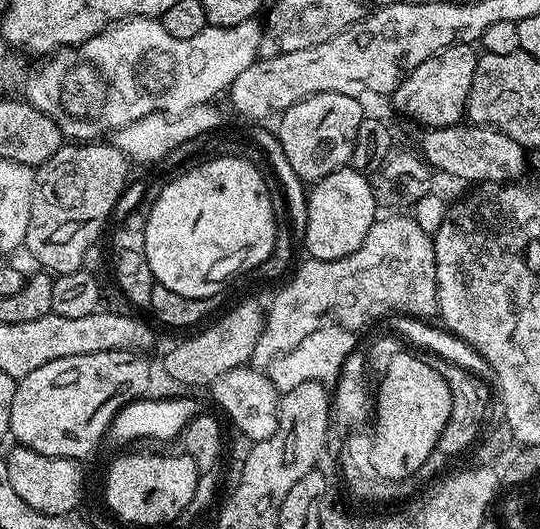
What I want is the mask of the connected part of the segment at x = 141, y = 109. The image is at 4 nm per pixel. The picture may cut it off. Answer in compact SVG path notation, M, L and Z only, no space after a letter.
M131 16L129 20L119 20L117 24L111 24L99 36L88 38L84 43L72 48L59 48L49 58L43 59L41 61L42 68L27 74L26 81L22 84L23 93L21 92L21 95L27 104L30 104L36 110L40 110L40 114L48 114L48 118L55 120L58 129L62 131L62 135L67 141L94 142L105 137L102 135L106 131L109 133L111 130L123 128L145 116L181 114L197 104L211 103L215 99L213 96L218 96L221 92L223 95L229 89L230 83L236 78L240 78L240 74L244 70L248 70L248 66L252 66L259 59L258 47L261 37L262 24L257 19L240 22L240 26L228 26L227 28L211 28L208 26L204 30L200 30L200 34L196 34L196 38L172 38L172 34L168 34L168 30L164 30L161 19L148 16Z

